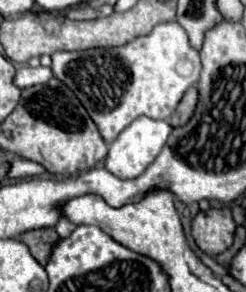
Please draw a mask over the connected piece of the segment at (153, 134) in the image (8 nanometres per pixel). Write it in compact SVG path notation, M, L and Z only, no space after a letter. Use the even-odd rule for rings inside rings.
M148 116L136 118L132 124L128 124L128 128L124 128L118 134L118 138L114 142L110 142L110 150L108 150L108 156L104 162L106 170L122 180L140 176L154 162L154 158L160 154L160 150L164 148L170 130L172 130L172 126L164 120L152 120Z

